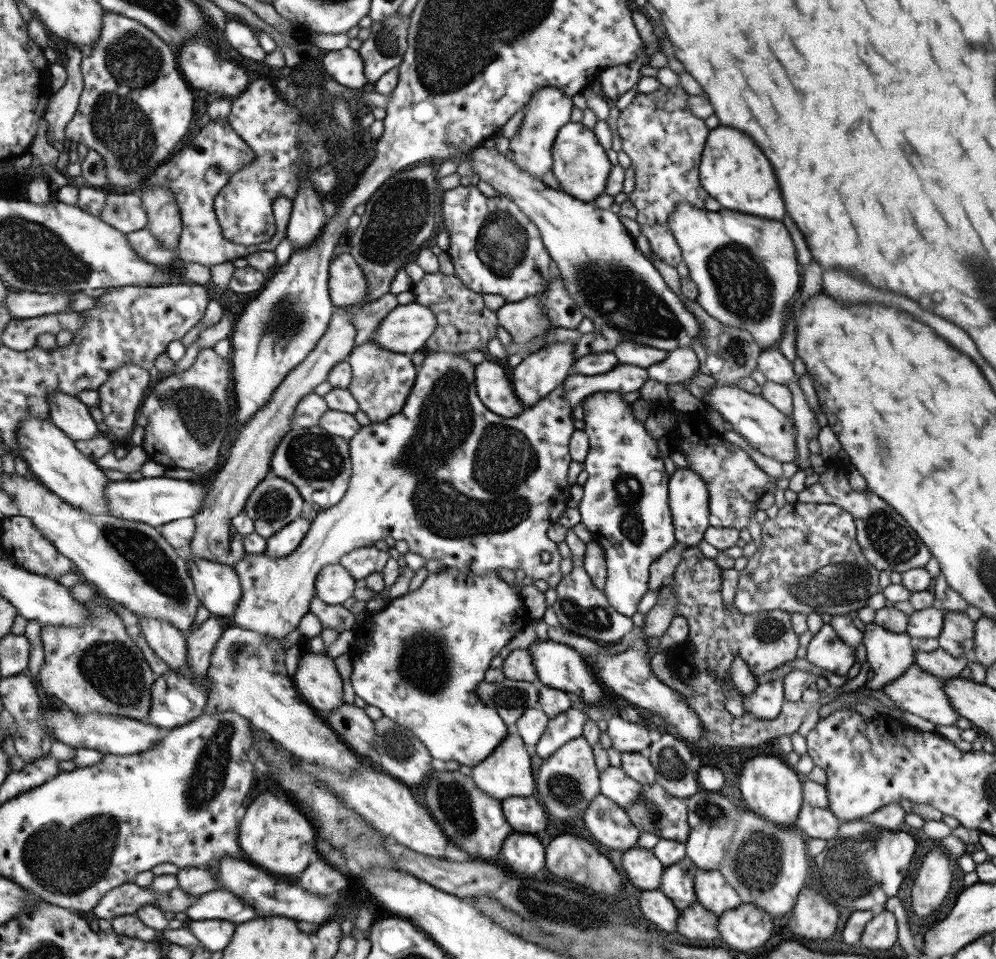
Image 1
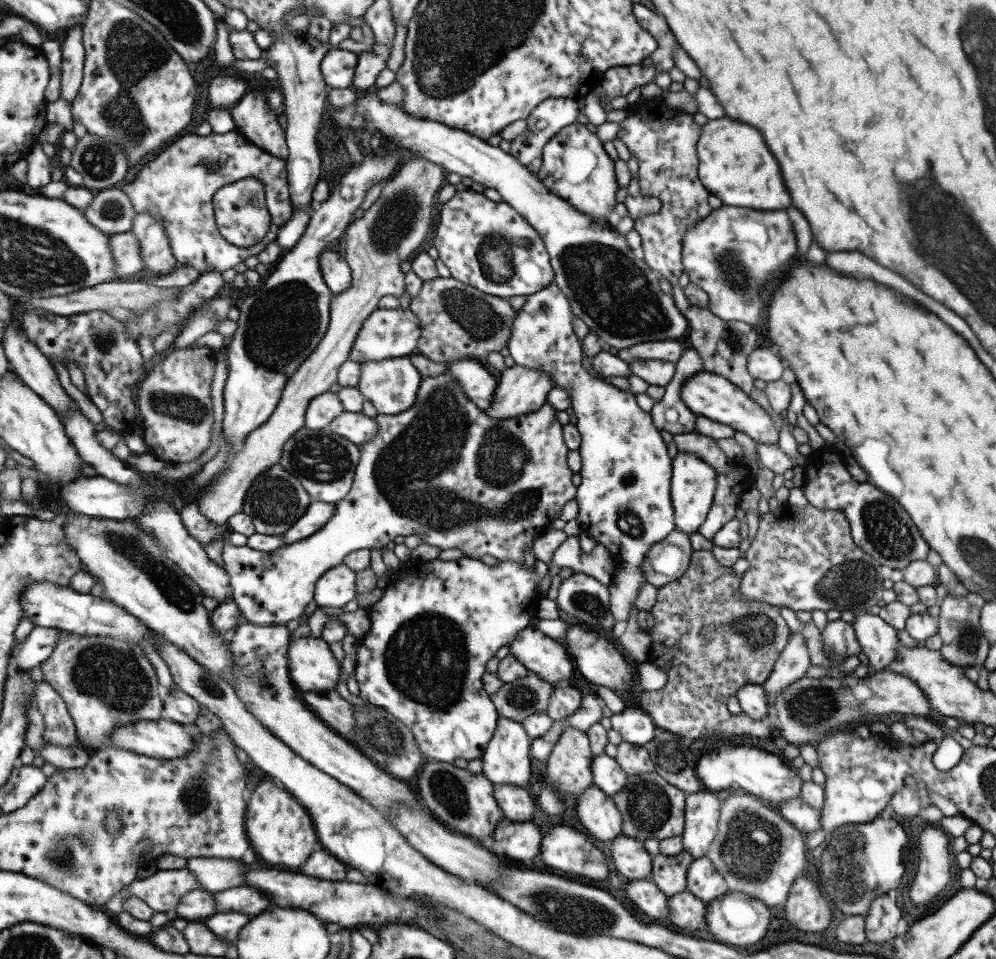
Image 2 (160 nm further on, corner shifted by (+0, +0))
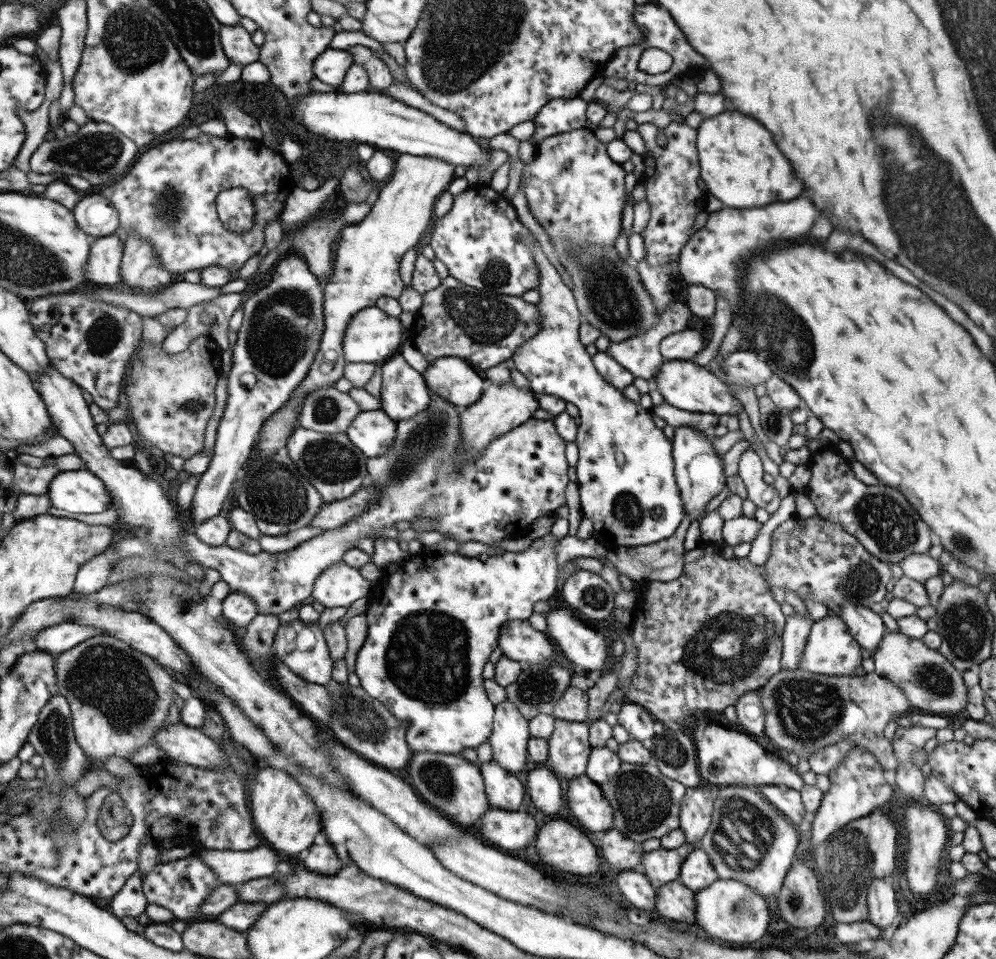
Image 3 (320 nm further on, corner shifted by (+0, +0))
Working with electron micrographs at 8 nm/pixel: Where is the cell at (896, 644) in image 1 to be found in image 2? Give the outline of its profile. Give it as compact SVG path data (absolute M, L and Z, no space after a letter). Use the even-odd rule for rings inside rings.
M859 612L850 625L867 663L875 672L883 671L897 654L897 630L889 626L879 615Z

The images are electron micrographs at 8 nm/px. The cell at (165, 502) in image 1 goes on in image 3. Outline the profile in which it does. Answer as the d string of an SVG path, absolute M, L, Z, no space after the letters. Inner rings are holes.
M89 469L60 471L48 495L55 509L73 514L99 514L116 508L106 484Z

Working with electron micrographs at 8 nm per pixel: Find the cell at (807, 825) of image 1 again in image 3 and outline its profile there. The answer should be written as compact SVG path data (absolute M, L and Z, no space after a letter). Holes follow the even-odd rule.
M761 785L756 790L765 801L773 804L778 812L794 826L806 817L798 791L779 785Z

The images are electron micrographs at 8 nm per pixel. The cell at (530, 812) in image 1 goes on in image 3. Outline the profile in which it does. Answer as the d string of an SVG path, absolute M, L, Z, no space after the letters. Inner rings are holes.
M493 759L480 764L478 769L489 805L508 811L519 811L525 798L525 790L515 775L503 770Z

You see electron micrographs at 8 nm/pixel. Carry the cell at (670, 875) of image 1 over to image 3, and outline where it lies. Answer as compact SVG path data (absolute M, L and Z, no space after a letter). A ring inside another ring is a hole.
M683 843L674 849L664 849L643 852L640 858L640 871L649 879L653 888L662 884L678 880L678 872L681 861L695 846L691 843Z

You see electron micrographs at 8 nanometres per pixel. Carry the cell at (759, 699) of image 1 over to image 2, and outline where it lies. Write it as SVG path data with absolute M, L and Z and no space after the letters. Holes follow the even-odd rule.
M789 631L786 643L767 680L761 684L768 700L768 706L772 706L774 696L779 690L801 678L807 668L812 666L801 633Z

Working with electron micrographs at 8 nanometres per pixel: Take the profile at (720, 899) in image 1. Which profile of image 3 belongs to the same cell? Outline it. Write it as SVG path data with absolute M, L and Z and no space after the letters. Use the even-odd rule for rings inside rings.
M694 848L681 861L678 881L693 892L709 886L711 882L717 880L715 869L710 863L707 853L701 848Z

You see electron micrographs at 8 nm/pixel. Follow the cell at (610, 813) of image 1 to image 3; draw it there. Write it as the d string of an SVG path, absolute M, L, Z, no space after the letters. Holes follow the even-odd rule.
M584 774L568 780L565 798L571 814L589 832L595 832L595 836L613 827L612 810L604 800L600 785Z

